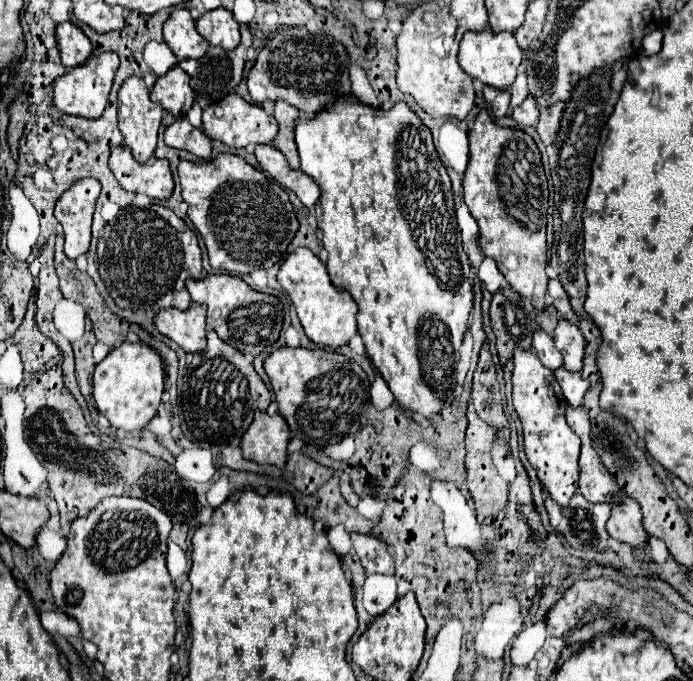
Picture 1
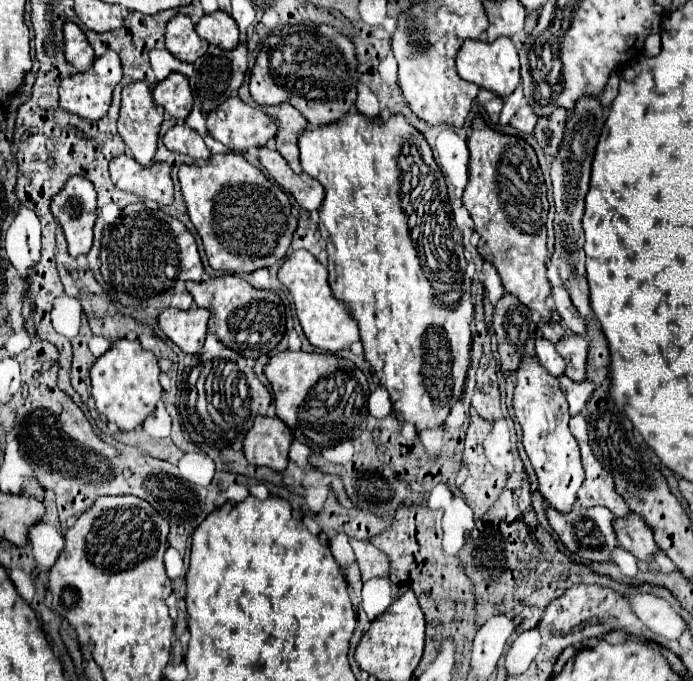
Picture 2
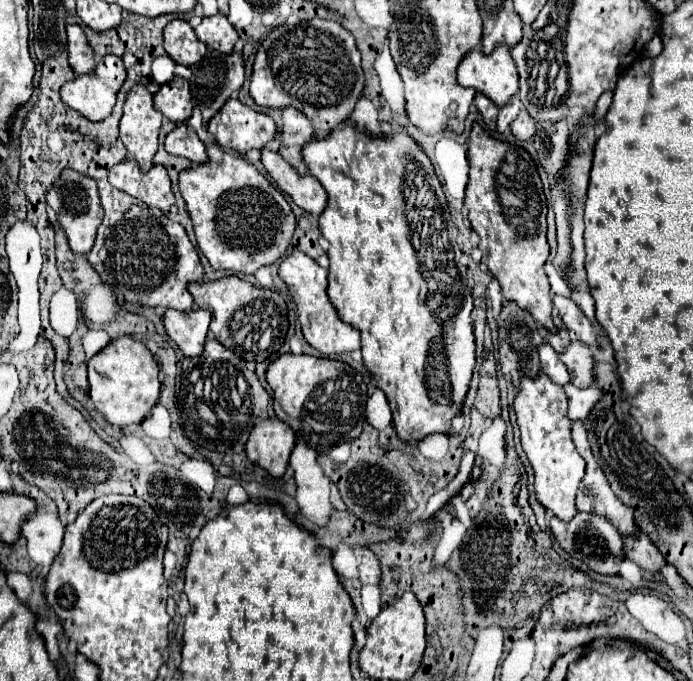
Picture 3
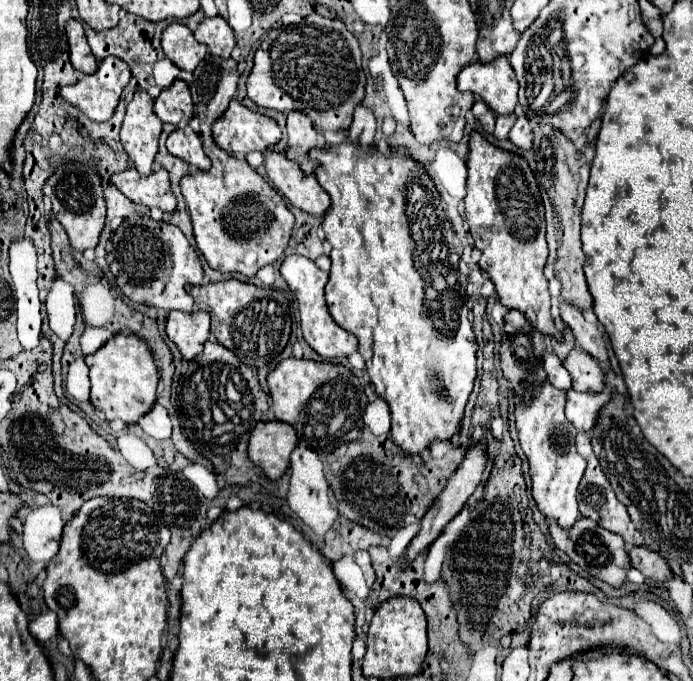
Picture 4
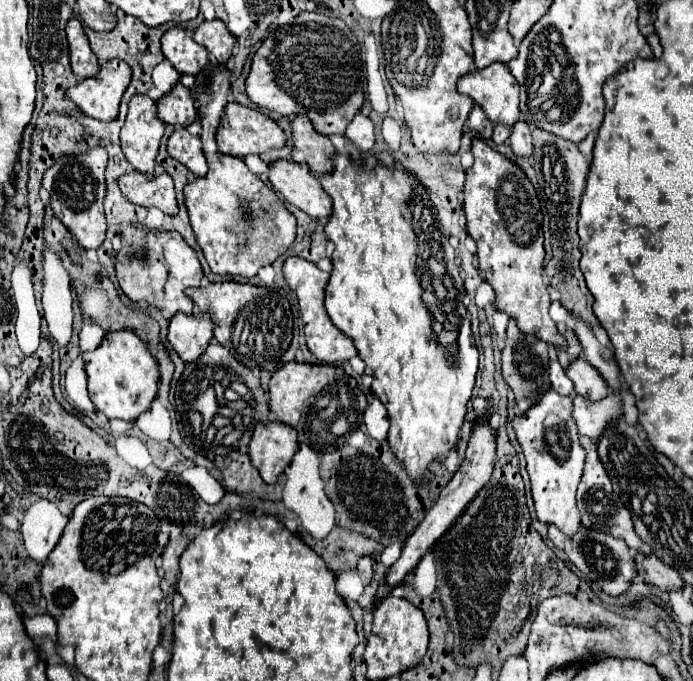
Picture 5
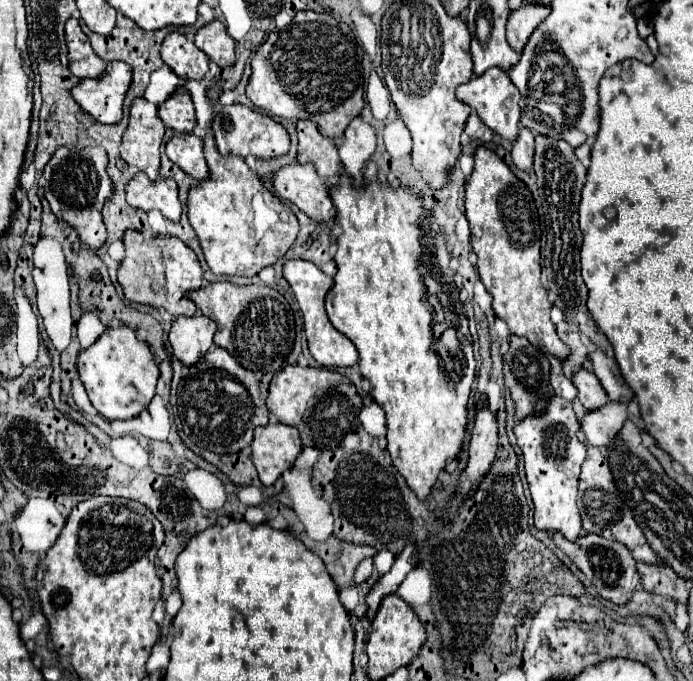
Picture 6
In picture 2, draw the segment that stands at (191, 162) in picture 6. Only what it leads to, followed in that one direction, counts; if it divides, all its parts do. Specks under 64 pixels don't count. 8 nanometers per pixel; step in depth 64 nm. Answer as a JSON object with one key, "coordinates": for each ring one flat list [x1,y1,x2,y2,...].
{"coordinates":[[176,124,174,128,170,128,164,136,164,146,172,152,188,154,198,160,210,158,210,150,206,148,202,136,196,130,188,128,186,124]]}

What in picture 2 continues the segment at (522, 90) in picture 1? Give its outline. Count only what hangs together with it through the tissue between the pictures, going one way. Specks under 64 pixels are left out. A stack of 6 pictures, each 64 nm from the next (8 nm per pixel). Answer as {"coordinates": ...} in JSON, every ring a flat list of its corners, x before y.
{"coordinates":[[518,84,518,88,504,100,504,108,500,112,500,122,498,124,506,126,512,120,512,116,518,112,522,102,524,102,524,92,522,92,522,84]]}

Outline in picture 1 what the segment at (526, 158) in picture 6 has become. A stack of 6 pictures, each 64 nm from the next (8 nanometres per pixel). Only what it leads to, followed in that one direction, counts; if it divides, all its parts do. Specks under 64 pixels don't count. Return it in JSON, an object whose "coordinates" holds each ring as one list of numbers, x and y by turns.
{"coordinates":[[528,96,514,112,512,112,512,118,522,124,522,126,536,126,536,120,538,120,538,106,536,106,536,100,532,96]]}

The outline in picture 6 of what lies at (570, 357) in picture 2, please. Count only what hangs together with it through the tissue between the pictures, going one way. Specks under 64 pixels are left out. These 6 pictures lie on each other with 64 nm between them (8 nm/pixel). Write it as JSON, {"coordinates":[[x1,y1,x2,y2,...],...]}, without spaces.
{"coordinates":[[578,370,572,378,574,386,578,388,578,398,582,402,582,406,586,410,596,410,596,408,602,408,606,402,608,402,608,396,604,392,604,388,600,386,600,380,596,378,594,372,588,372,588,370]]}

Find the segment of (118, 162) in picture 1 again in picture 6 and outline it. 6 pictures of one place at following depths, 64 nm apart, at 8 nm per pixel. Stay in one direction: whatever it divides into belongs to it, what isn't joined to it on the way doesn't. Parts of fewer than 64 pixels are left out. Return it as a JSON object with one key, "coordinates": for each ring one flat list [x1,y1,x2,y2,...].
{"coordinates":[[138,172,126,186,126,200,132,208,142,212,160,210,170,222,178,222,182,214,178,186,172,178,158,178,156,182,150,182,148,176]]}

